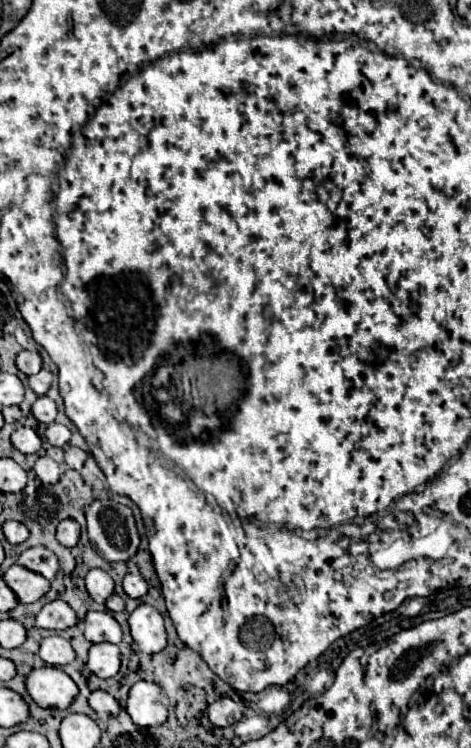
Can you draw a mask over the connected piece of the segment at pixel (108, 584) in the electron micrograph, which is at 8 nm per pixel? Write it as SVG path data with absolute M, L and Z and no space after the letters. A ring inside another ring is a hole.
M92 568L88 574L86 574L86 590L90 594L90 598L98 604L104 604L106 598L114 592L114 582L112 578L100 570L100 568Z

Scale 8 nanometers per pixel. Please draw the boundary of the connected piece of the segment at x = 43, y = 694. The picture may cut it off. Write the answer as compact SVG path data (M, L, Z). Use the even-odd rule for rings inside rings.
M54 666L30 670L30 674L26 676L26 690L40 708L58 710L66 710L78 694L74 680Z

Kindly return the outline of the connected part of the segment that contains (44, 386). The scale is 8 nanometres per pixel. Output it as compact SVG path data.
M42 368L38 374L28 376L28 386L30 386L38 396L46 394L48 388L50 388L50 384L52 384L52 374L50 374L48 370L44 370L44 368Z

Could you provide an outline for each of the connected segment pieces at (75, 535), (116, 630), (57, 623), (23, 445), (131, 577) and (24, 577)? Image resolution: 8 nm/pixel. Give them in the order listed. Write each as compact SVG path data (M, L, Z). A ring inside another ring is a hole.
M62 520L58 524L58 530L56 530L56 540L66 546L66 548L72 548L78 544L78 538L80 538L80 524L76 520Z
M88 612L84 618L84 636L90 642L120 644L122 630L108 612Z
M52 600L48 602L36 616L36 628L48 628L48 630L64 630L78 622L74 610L64 600Z
M18 428L12 432L10 442L22 454L36 454L40 450L40 438L32 428Z
M128 572L128 574L124 576L122 586L124 586L124 592L126 592L130 598L142 598L142 596L146 594L146 590L148 590L146 580L144 580L138 572L134 572L134 574Z
M18 564L10 566L2 580L8 584L8 588L16 594L18 602L22 604L28 604L28 602L36 602L38 598L42 598L48 588L50 588L50 582L42 576L38 576L36 572L30 572Z

